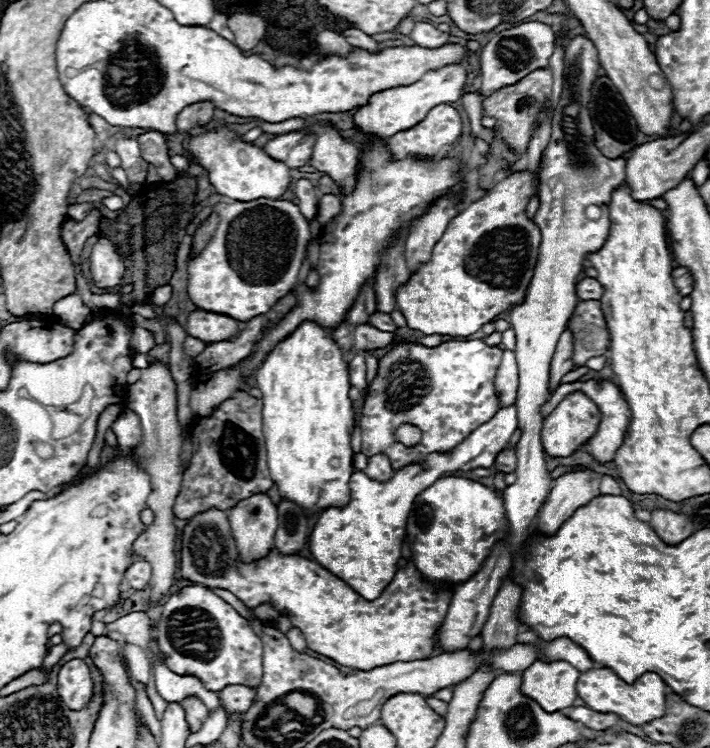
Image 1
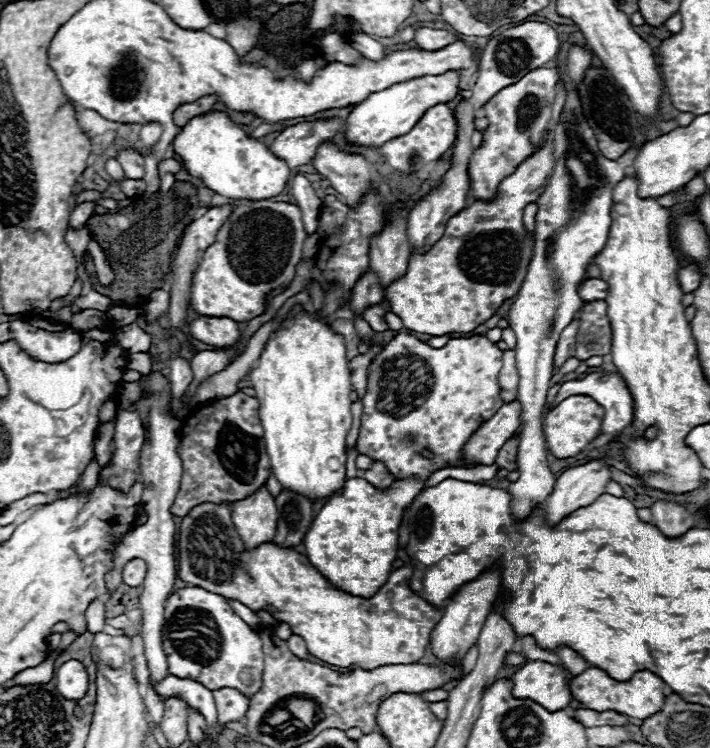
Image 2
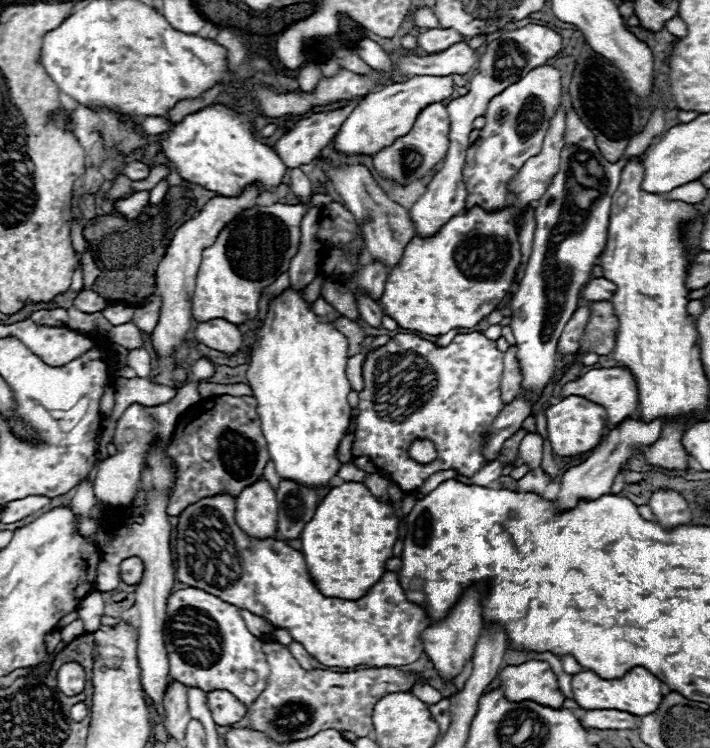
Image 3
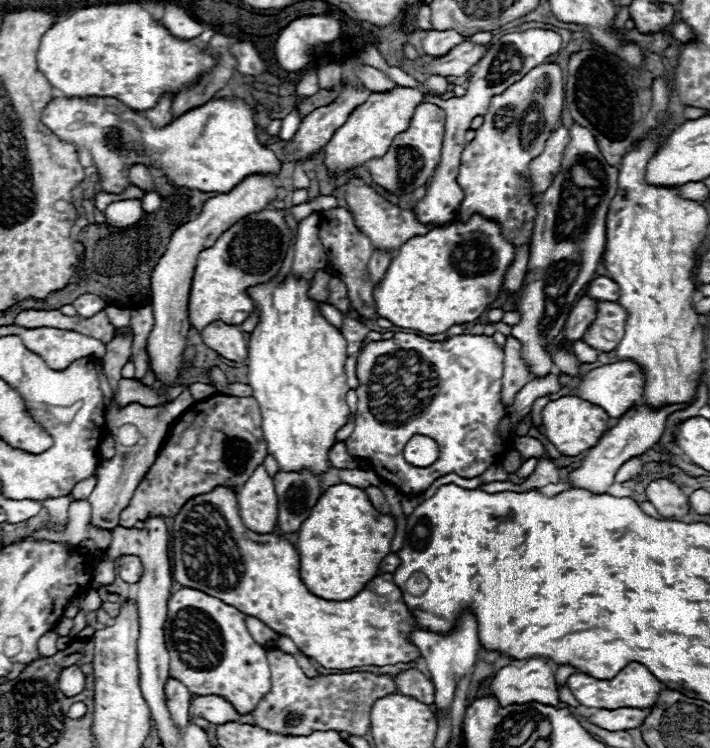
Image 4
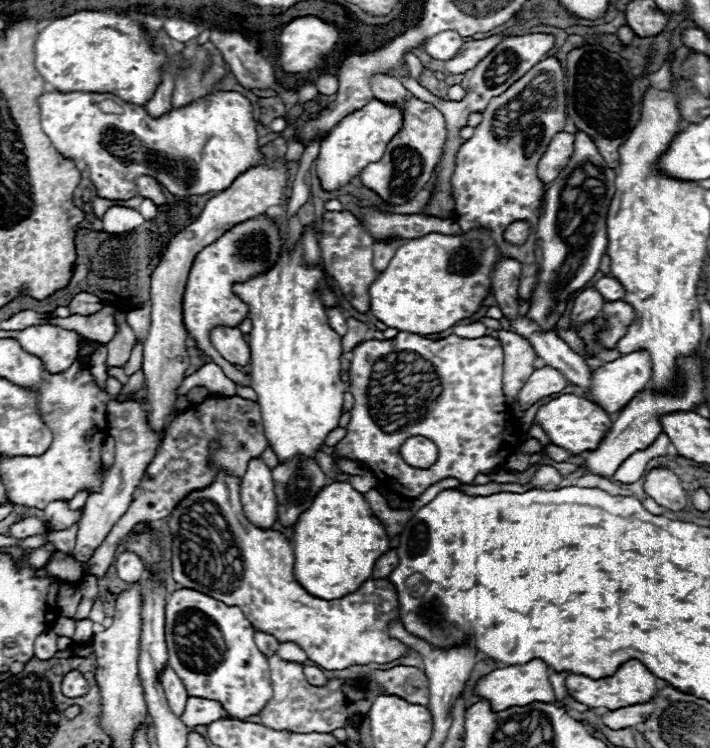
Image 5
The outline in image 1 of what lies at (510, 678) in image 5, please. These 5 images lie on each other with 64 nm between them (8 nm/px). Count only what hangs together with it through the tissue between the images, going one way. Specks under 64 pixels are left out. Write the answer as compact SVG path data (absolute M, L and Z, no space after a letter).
M536 662L524 670L522 692L532 696L546 712L570 708L578 698L576 682L580 670L568 662Z

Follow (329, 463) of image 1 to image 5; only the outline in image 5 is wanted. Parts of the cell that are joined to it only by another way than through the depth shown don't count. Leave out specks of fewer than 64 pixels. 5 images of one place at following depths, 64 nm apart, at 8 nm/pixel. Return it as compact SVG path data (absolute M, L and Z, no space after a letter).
M300 244L296 246L296 250L286 256L282 254L278 264L274 268L270 268L264 276L256 276L244 284L234 284L234 292L248 304L250 308L250 314L248 318L252 320L252 332L250 332L250 340L248 340L248 346L250 346L250 378L252 378L252 388L258 396L258 406L260 406L260 414L262 414L262 428L264 428L264 434L268 438L268 444L270 448L276 452L278 460L280 462L286 462L294 456L306 456L306 458L312 458L314 460L314 454L322 450L322 444L326 440L326 436L338 428L338 422L340 422L340 416L344 414L344 392L346 392L346 384L342 382L342 364L340 364L340 356L342 356L342 336L338 336L330 324L328 324L328 316L326 316L326 310L324 310L324 304L320 302L320 296L316 292L316 284L322 280L322 268L306 268L306 266L300 266L300 258L302 258L302 248Z

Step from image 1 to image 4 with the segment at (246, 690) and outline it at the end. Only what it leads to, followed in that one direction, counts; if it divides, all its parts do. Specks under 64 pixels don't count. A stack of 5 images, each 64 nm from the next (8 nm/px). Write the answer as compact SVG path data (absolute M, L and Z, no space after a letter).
M210 694L210 696L198 696L192 704L190 704L190 722L192 716L202 714L208 722L212 724L226 724L226 722L236 722L240 718L238 710L222 696Z

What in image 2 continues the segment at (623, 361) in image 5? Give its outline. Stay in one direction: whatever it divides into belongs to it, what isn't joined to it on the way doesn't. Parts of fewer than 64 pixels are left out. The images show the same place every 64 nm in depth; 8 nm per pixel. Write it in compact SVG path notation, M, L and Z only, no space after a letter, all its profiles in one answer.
M600 372L600 374L588 374L582 380L570 380L564 382L550 404L554 408L568 396L584 394L596 400L604 408L602 428L600 434L608 434L610 442L616 442L624 428L632 424L632 396L628 388L624 388L624 380L616 372Z

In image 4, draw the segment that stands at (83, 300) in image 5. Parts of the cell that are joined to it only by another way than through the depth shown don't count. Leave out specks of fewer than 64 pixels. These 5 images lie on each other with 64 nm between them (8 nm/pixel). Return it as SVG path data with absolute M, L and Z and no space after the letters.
M82 294L72 302L72 306L78 310L80 316L94 316L106 308L106 302L96 294Z

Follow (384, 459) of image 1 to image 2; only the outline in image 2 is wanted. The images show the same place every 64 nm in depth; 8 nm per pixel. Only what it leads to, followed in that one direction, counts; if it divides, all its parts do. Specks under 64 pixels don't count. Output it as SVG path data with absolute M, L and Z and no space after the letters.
M372 460L372 466L368 470L364 470L362 476L370 484L376 484L376 488L386 488L394 480L394 476L388 472L388 468L384 466L384 462L380 462L380 460Z

